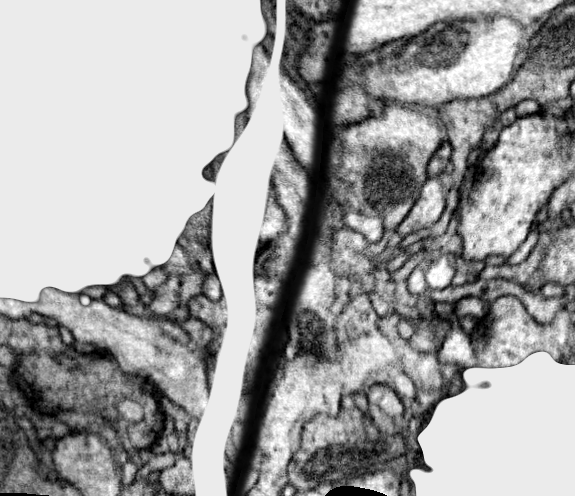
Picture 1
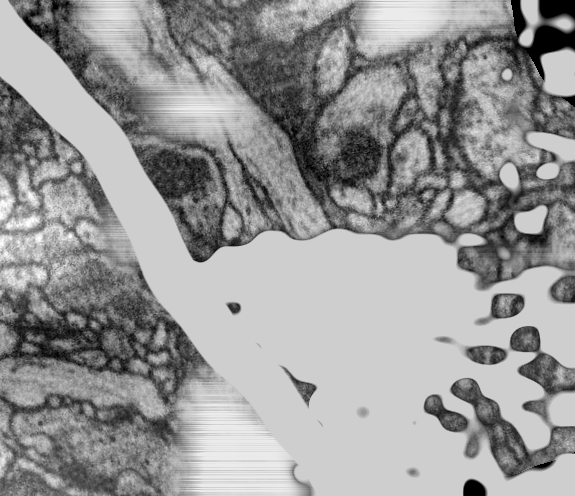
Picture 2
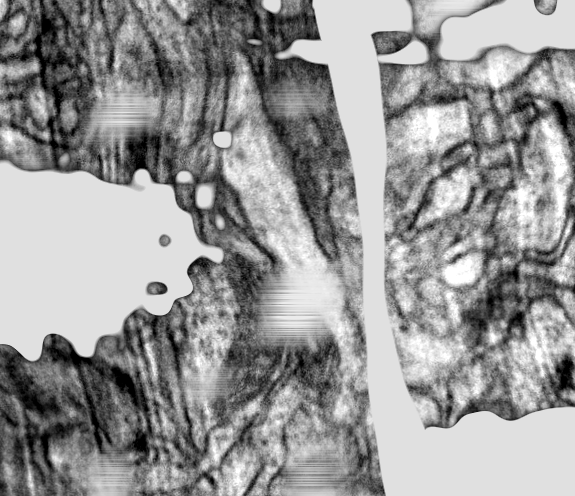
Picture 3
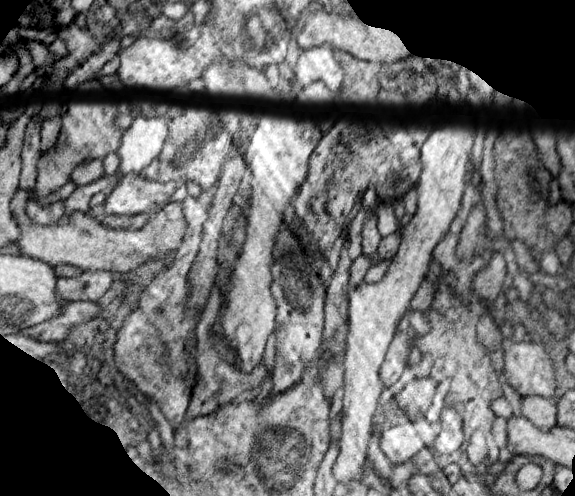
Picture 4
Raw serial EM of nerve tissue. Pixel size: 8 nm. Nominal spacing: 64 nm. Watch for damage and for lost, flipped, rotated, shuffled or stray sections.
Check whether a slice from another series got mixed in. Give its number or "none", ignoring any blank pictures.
none

